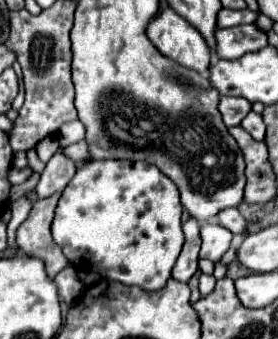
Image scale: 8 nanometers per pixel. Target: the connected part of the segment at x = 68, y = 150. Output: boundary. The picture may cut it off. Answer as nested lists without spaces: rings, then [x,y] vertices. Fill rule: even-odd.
[[[84,141],[72,143],[72,145],[64,147],[62,153],[64,153],[68,159],[72,159],[72,161],[88,161],[88,157],[86,157],[86,155],[88,155],[88,145],[86,145]]]

